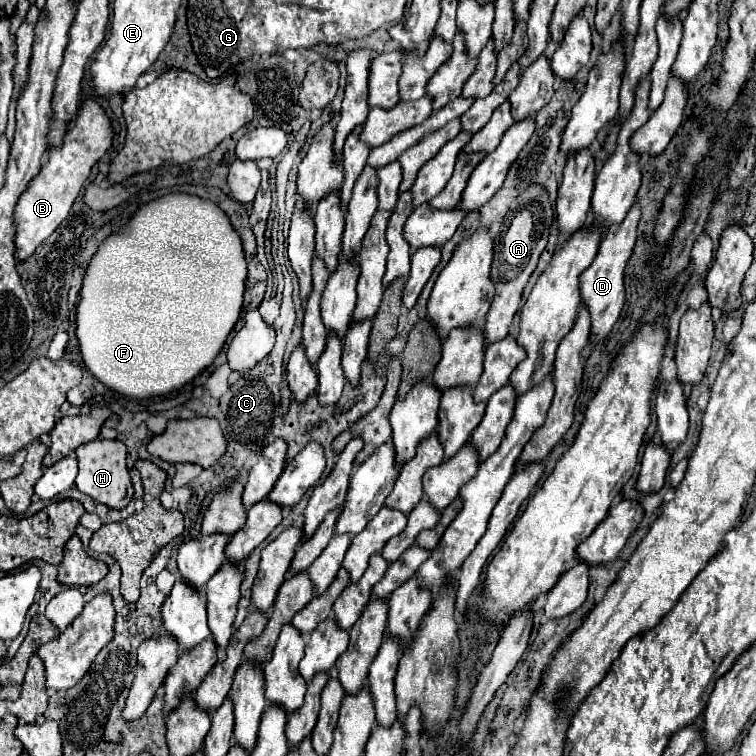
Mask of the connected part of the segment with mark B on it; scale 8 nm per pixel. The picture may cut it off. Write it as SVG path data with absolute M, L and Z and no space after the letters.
M87 99L79 115L75 119L75 125L67 131L63 139L63 147L49 151L49 161L41 167L39 175L31 181L29 189L21 195L17 207L15 207L15 255L19 261L25 261L31 257L31 253L61 225L61 221L69 215L71 205L75 197L79 195L83 183L87 181L91 167L105 155L105 151L111 147L113 131L109 117L99 107L97 101Z

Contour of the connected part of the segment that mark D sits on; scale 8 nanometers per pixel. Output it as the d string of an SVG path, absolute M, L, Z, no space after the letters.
M633 203L627 217L619 225L609 227L609 231L605 233L605 237L599 245L599 253L597 253L593 265L589 265L589 269L585 269L585 273L581 275L581 299L587 305L587 309L591 313L591 323L593 323L591 325L591 343L599 343L605 339L605 335L611 331L611 327L615 325L615 321L619 319L619 313L623 309L623 301L625 301L623 271L625 271L627 261L635 247L639 219L641 219L641 207L639 207L639 203Z

